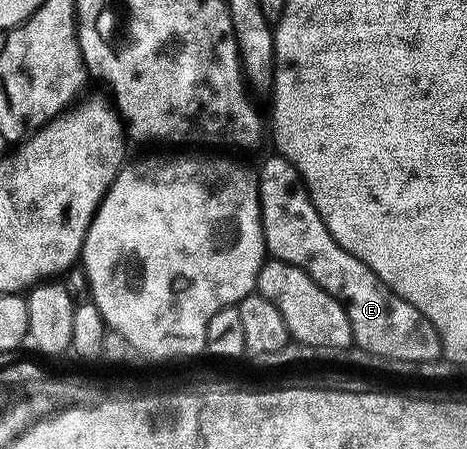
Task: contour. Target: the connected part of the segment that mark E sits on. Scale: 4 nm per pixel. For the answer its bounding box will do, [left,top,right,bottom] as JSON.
[257,155,443,363]

